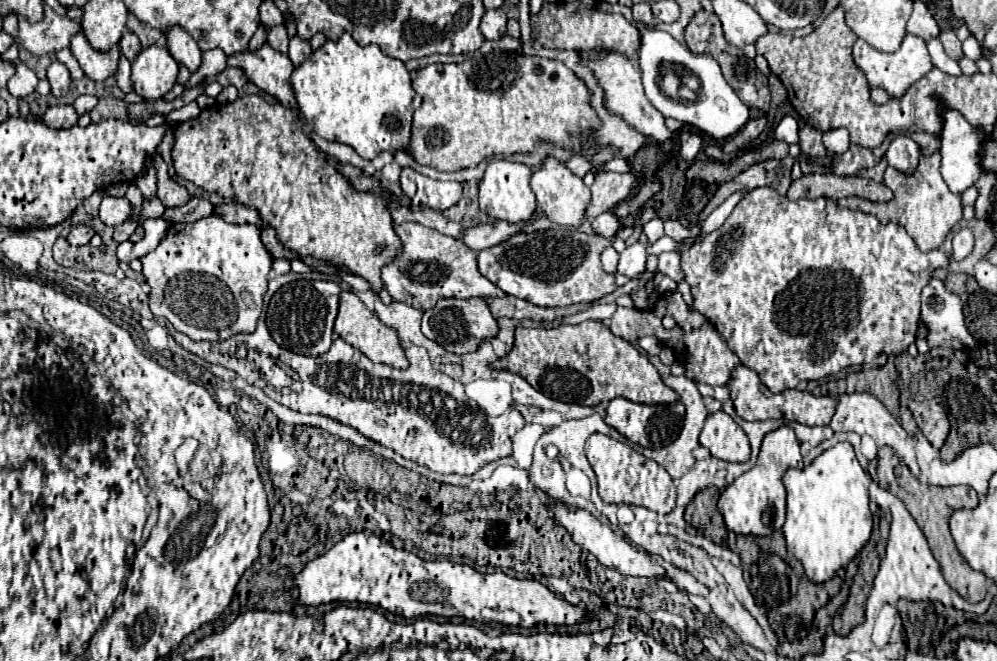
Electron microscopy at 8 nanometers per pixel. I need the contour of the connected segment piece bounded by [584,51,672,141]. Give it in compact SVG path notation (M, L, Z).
M608 51L604 59L596 53L594 59L588 59L584 63L598 77L598 81L606 93L606 107L612 113L624 117L626 123L630 123L634 129L642 131L644 135L652 137L654 141L666 141L672 137L672 131L664 125L664 115L646 99L644 89L642 89L642 81L640 81L640 69L632 59L626 59L624 55L620 55L616 51Z

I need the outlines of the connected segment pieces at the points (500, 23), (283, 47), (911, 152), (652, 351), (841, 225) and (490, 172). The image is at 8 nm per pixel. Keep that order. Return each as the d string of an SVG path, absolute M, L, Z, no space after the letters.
M504 9L486 11L480 23L480 31L486 39L500 39L506 33L506 13Z
M284 25L272 27L272 31L268 33L268 45L272 49L276 49L278 53L286 53L288 51L288 33Z
M908 135L896 137L886 151L888 165L904 175L912 175L916 171L918 157L920 157L920 149Z
M642 337L640 339L640 347L648 353L648 355L658 355L662 349L662 343L656 341L656 337Z
M772 187L744 193L724 225L682 251L680 259L684 279L692 287L694 309L716 327L742 365L756 371L772 393L792 389L800 379L822 379L842 367L870 363L882 351L904 353L916 339L920 291L934 269L946 267L946 253L938 249L922 253L900 225L882 225L876 217L840 209L830 199L790 201Z
M494 159L480 181L480 209L494 219L508 223L522 223L532 217L536 211L536 197L530 189L532 169L522 163L512 163L508 159Z

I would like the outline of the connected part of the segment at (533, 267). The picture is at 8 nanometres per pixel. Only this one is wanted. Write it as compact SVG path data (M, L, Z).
M548 229L548 231L536 231L536 233L516 233L508 241L502 241L500 245L494 245L490 249L484 249L478 253L478 269L480 273L490 279L494 285L498 285L504 293L526 299L540 307L566 307L574 303L588 303L594 299L600 299L616 289L614 275L608 275L602 271L600 265L600 253L610 247L616 239L616 233L612 237L602 235L586 235L576 229Z

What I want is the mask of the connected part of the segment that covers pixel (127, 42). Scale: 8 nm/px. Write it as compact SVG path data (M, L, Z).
M126 31L124 35L122 35L122 39L120 39L120 51L122 51L122 55L128 59L128 61L134 61L134 57L140 53L140 39L134 35L134 33L130 33L130 31Z

